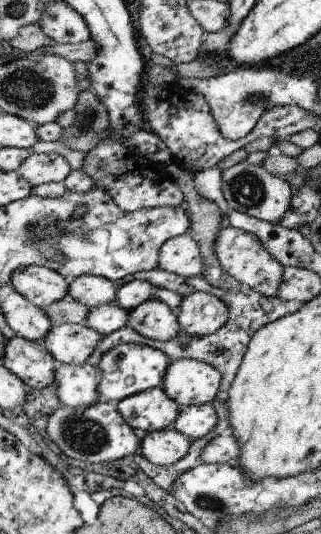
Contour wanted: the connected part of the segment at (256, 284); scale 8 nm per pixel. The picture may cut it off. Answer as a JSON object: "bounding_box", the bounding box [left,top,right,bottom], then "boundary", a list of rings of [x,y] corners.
{"bounding_box":[213,223,285,297],"boundary":[[[225,223],[218,231],[213,248],[224,273],[234,277],[248,290],[258,291],[265,297],[277,296],[285,266],[264,248],[257,236]]]}

